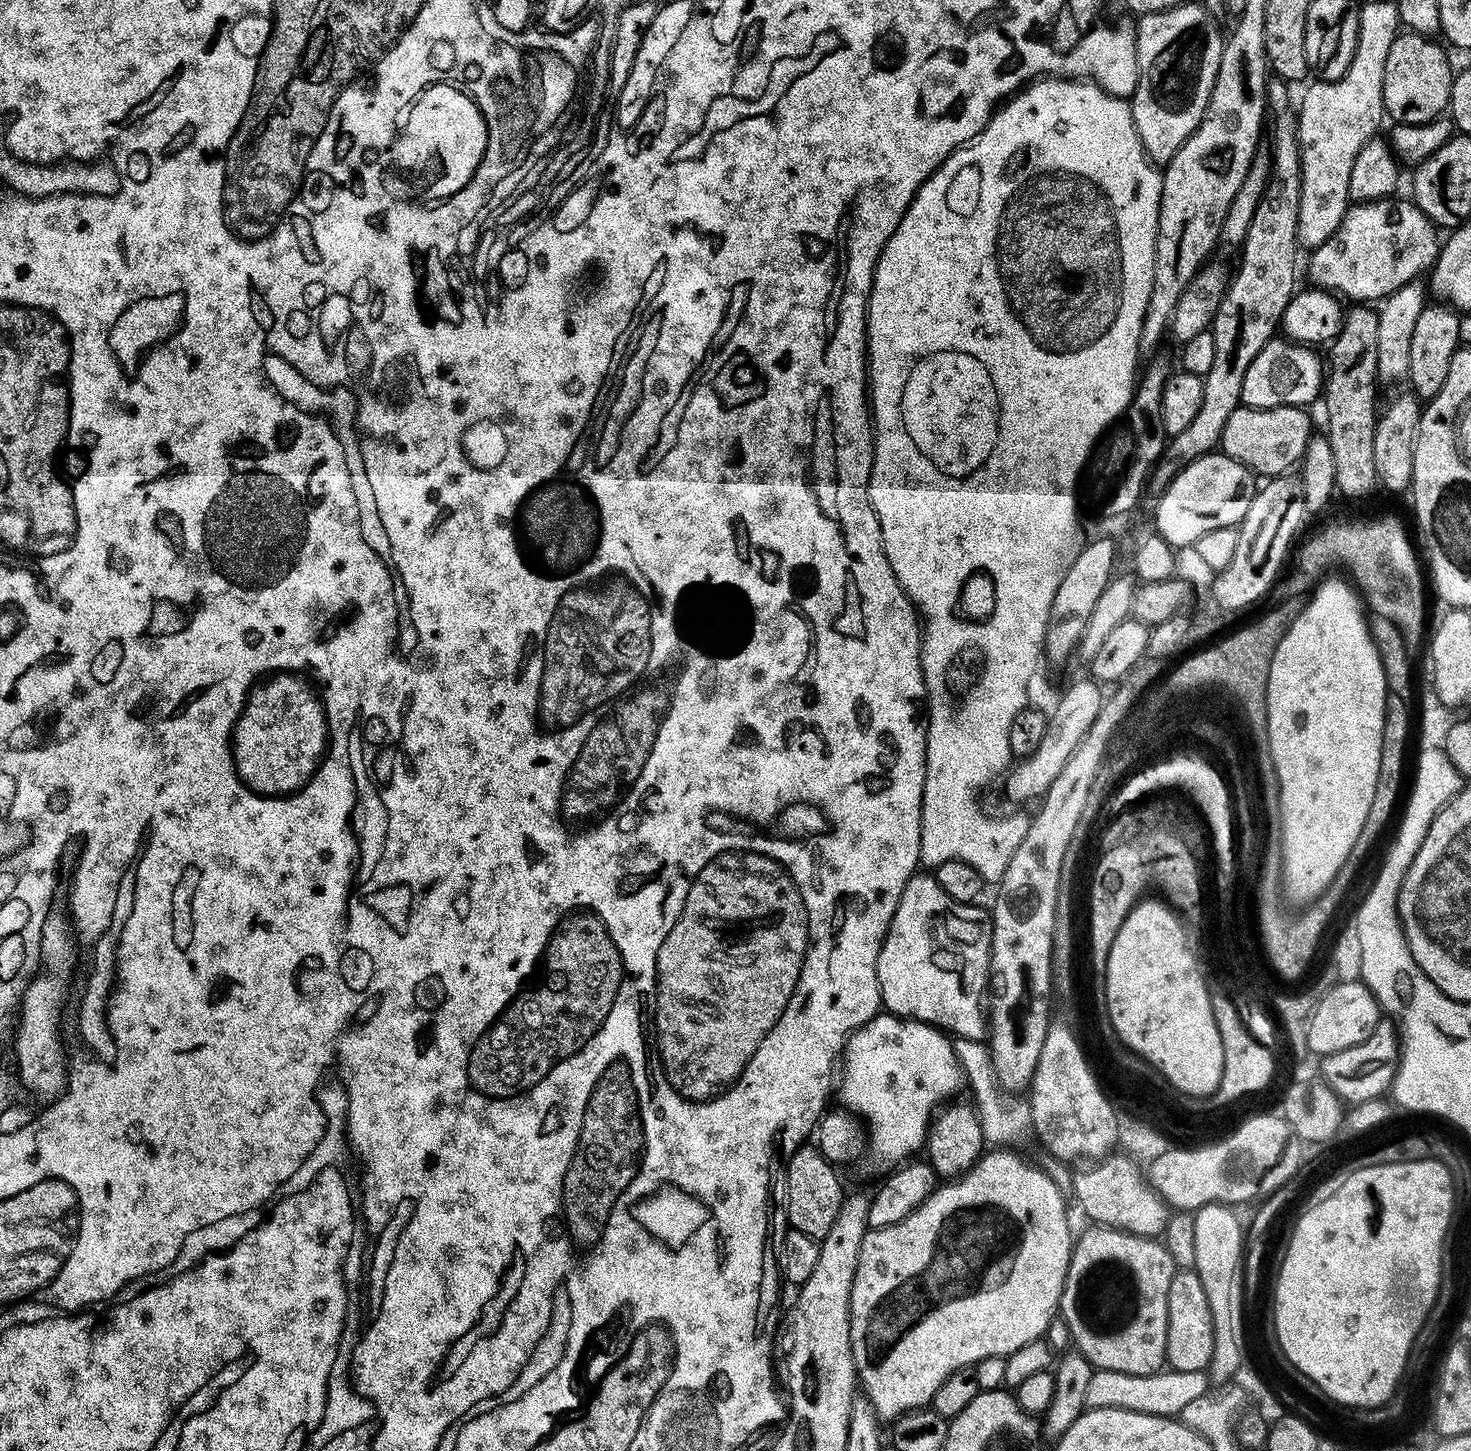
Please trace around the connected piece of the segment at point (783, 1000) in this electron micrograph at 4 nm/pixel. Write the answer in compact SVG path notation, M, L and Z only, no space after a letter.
M720 848L720 852L712 852L696 872L692 872L692 885L686 890L686 902L682 902L682 914L678 914L678 922L666 934L656 959L656 995L654 997L654 1039L656 1050L660 1053L660 1065L664 1067L664 1077L679 1096L693 1102L712 1100L721 1092L727 1092L732 1083L746 1070L750 1058L754 1058L754 1050L770 1034L770 1030L782 1018L782 1010L790 1002L800 977L800 971L806 958L806 950L810 946L810 917L808 900L804 900L804 888L800 888L800 880L796 880L796 872L780 860L780 856L772 856L772 852L760 852L760 848Z

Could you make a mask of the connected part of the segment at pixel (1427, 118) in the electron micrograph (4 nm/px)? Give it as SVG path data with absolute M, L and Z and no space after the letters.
M1405 31L1394 38L1390 54L1386 54L1382 94L1384 110L1398 124L1425 124L1445 115L1450 102L1450 90L1454 67L1444 53L1443 43L1419 36L1417 32Z

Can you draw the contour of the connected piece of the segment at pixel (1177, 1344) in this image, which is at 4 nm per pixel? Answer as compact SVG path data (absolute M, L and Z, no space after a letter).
M1178 1270L1172 1275L1170 1294L1166 1301L1168 1329L1166 1330L1166 1364L1169 1369L1205 1371L1214 1353L1214 1323L1210 1305L1202 1290L1201 1279L1193 1270Z

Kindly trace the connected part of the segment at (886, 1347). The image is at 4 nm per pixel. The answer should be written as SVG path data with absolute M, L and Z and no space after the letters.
M988 1150L963 1176L947 1181L922 1202L902 1222L885 1228L874 1228L866 1232L858 1253L857 1269L854 1272L853 1289L849 1298L850 1350L853 1351L854 1366L858 1373L858 1384L863 1395L872 1404L881 1421L892 1422L905 1412L931 1405L934 1390L950 1378L950 1374L975 1366L991 1356L1007 1357L1014 1350L1045 1335L1048 1323L1060 1306L1060 1295L1064 1281L1068 1279L1068 1267L1072 1261L1074 1232L1068 1225L1068 1208L1060 1188L1040 1168L1023 1160L1016 1150Z

